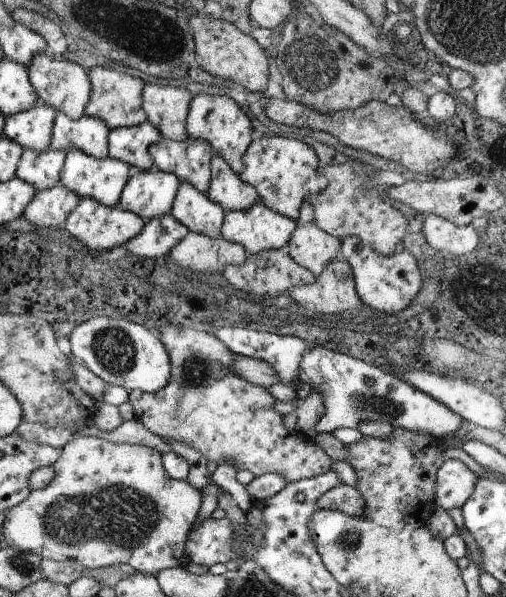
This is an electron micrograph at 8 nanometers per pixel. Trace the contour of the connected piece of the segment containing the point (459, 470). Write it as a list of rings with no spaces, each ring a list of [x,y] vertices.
[[[455,459],[445,460],[437,470],[435,480],[435,504],[444,510],[461,508],[472,496],[477,476],[464,462]]]

